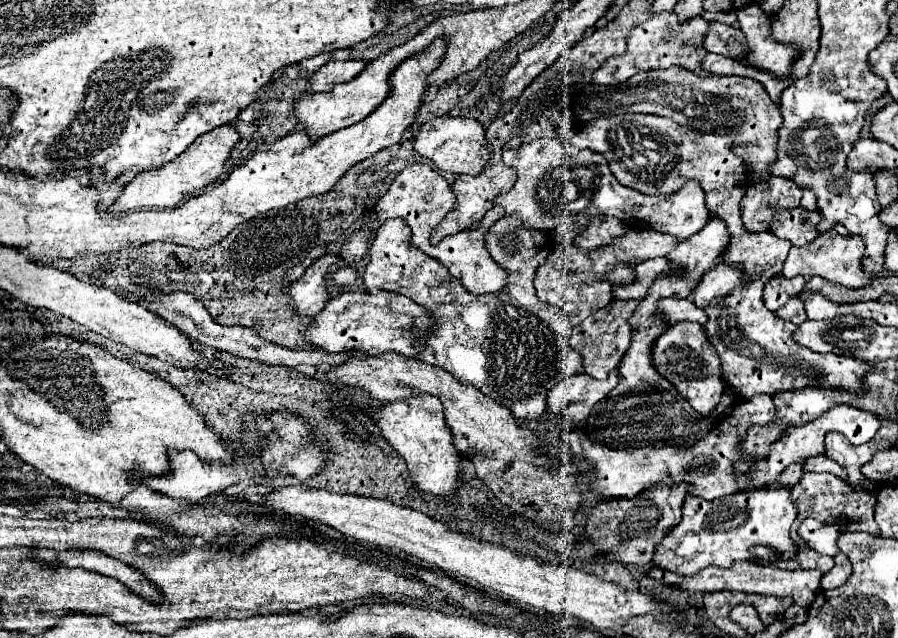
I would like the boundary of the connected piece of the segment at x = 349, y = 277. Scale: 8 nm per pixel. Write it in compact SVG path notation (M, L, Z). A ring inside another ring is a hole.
M343 265L343 267L339 267L339 271L333 275L333 281L339 283L339 285L353 285L353 283L355 283L355 277L357 277L355 269L349 267L349 265Z

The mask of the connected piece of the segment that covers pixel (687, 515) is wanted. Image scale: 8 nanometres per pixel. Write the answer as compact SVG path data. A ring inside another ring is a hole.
M791 487L735 493L715 501L689 495L683 503L681 523L657 545L657 553L653 557L655 565L677 575L695 575L709 565L727 569L737 561L759 561L749 551L759 545L769 547L775 557L795 557L797 547L795 541L789 539L789 529L797 517L797 507L789 495Z

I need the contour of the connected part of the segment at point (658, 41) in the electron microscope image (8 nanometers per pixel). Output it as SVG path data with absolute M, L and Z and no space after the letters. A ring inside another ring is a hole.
M675 13L653 15L649 21L637 25L631 31L625 55L607 59L607 63L599 71L593 73L593 83L597 83L597 85L619 85L619 83L625 83L637 71L669 69L673 65L679 65L679 67L685 67L691 73L699 73L699 75L709 77L711 73L701 67L703 57L707 55L707 51L703 47L703 37L707 35L707 31L709 31L709 23L701 17L691 19L687 23L679 23Z

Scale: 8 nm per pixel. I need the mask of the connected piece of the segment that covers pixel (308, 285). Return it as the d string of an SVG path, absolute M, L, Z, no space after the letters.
M325 253L311 267L307 267L305 275L291 285L291 305L299 315L317 315L327 299L331 297L327 291L327 281L331 267L339 263L337 253Z

